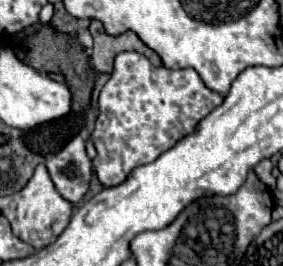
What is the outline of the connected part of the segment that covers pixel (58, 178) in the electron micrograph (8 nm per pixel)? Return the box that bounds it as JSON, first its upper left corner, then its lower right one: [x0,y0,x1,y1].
[46,136,92,204]

